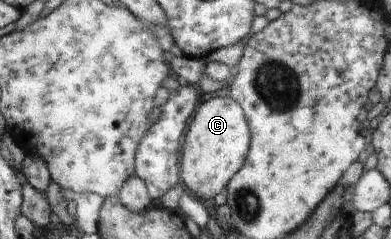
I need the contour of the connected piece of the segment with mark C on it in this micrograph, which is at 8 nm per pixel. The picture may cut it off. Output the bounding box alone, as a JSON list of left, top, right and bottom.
[181,97,252,198]

